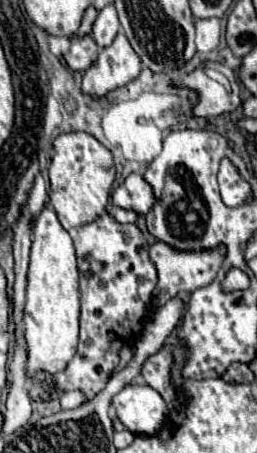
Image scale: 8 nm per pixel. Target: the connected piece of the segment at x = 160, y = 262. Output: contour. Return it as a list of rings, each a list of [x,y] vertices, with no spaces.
[[[156,241],[150,249],[150,257],[158,269],[158,287],[156,287],[156,305],[162,307],[168,299],[182,291],[196,291],[198,287],[206,287],[214,281],[218,269],[222,267],[222,259],[226,257],[226,247],[214,247],[214,251],[174,251],[168,243]]]

